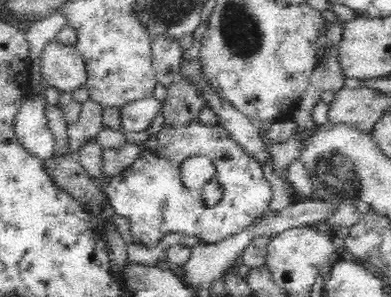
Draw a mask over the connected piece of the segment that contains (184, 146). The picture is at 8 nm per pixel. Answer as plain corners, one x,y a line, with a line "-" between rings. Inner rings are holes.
195,120
187,126
164,126
156,136
141,146
143,146
141,156
117,176
106,176
101,190
106,196
111,212
129,218
131,234
137,243
146,248
155,248
161,238
173,233
197,237
202,244
219,243
233,234
241,233
243,229
247,229
255,220
263,217
270,210
269,206
273,198
271,183
265,179
259,161
247,155
243,147
233,140
230,132
220,124
203,125
199,120
-
199,155
211,159
216,168
217,180
223,189
220,200
211,206
205,204
200,192
188,189
182,181
181,165
190,156

